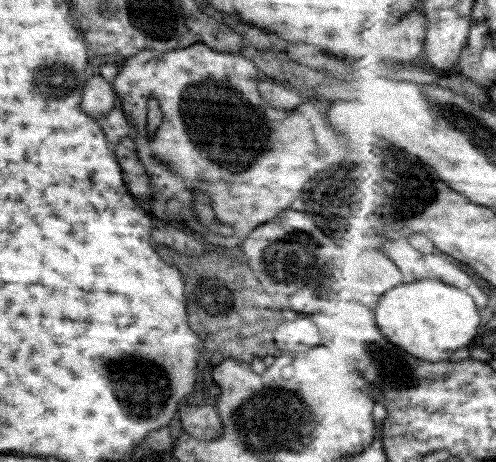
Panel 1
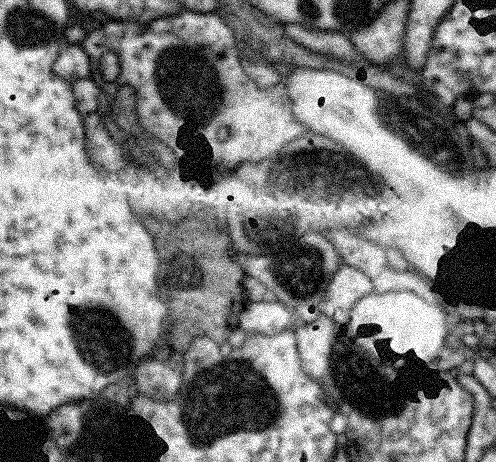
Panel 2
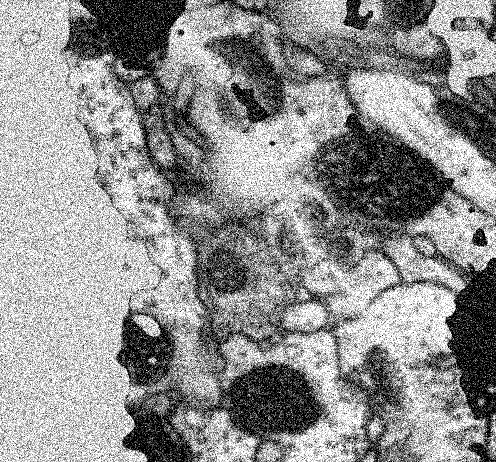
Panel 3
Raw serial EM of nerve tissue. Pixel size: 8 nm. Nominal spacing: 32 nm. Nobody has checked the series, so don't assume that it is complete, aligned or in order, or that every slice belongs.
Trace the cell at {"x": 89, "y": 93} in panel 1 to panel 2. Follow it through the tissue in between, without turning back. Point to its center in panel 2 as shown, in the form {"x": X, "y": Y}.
{"x": 73, "y": 65}

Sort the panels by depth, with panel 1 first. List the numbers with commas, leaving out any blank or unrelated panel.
1, 3, 2

